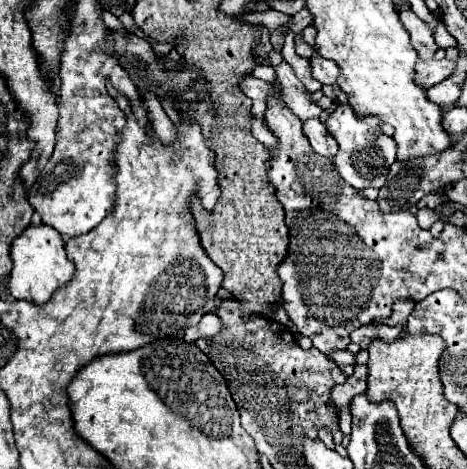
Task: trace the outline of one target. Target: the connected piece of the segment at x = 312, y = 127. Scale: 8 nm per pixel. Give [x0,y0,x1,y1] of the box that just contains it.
[303,119,337,159]

